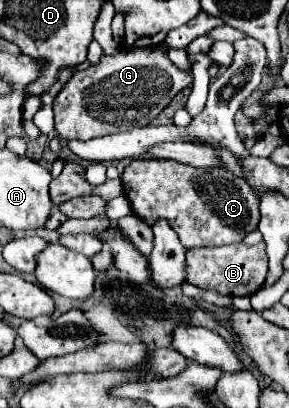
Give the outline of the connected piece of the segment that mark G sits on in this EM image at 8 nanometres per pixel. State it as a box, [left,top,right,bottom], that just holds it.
[53,48,193,140]

